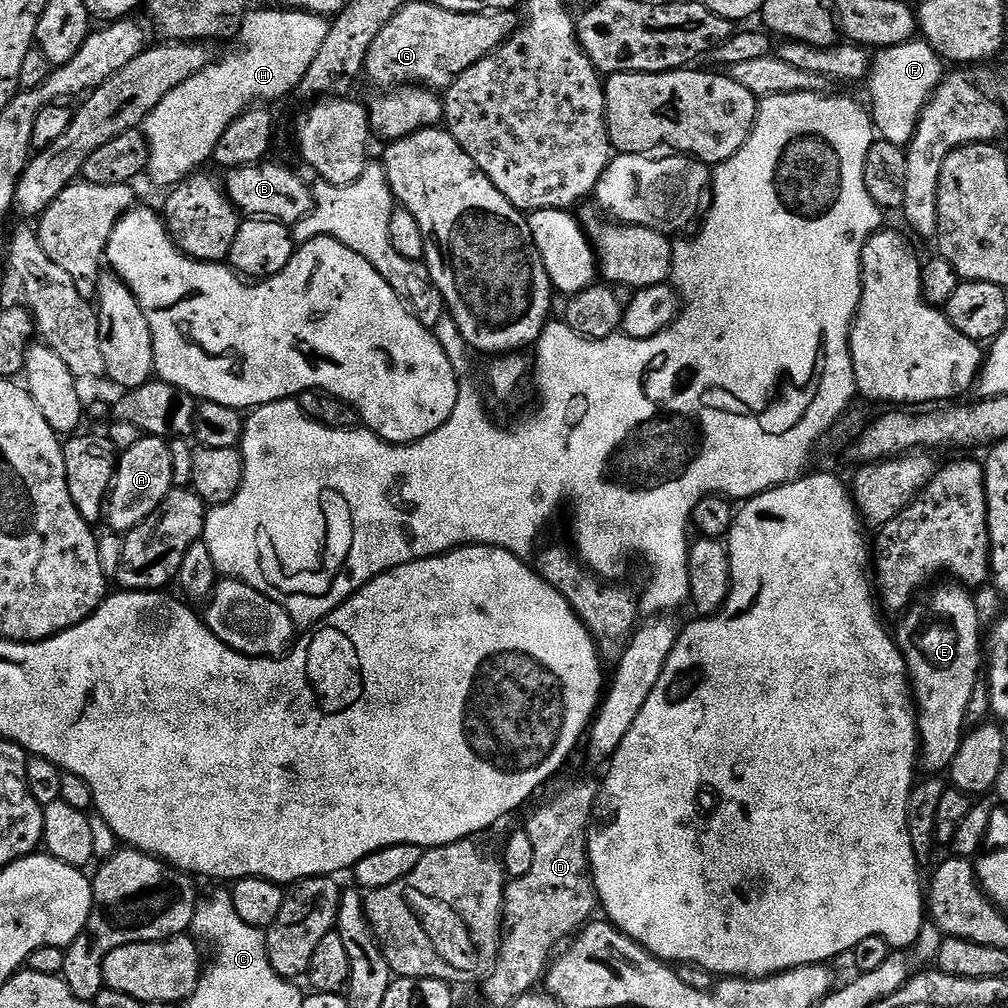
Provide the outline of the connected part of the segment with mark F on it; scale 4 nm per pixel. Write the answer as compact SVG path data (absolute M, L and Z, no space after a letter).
M911 40L896 47L883 48L873 57L868 75L873 104L870 115L875 131L883 139L907 147L921 110L944 77L942 67L944 62L940 56L923 40Z

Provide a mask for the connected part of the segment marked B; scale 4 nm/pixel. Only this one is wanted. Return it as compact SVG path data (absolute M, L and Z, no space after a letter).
M248 164L244 168L229 168L226 191L228 201L236 207L237 212L248 218L277 220L279 224L295 226L299 220L305 220L312 214L314 192L292 168L284 164Z

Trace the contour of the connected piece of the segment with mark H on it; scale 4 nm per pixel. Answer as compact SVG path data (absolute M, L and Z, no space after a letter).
M249 11L240 27L240 52L213 62L182 82L182 86L170 90L144 119L142 131L148 140L146 176L158 187L171 189L203 169L200 167L212 160L218 138L257 102L280 100L287 92L299 89L310 62L314 62L322 42L326 42L329 21L313 12L283 11Z

